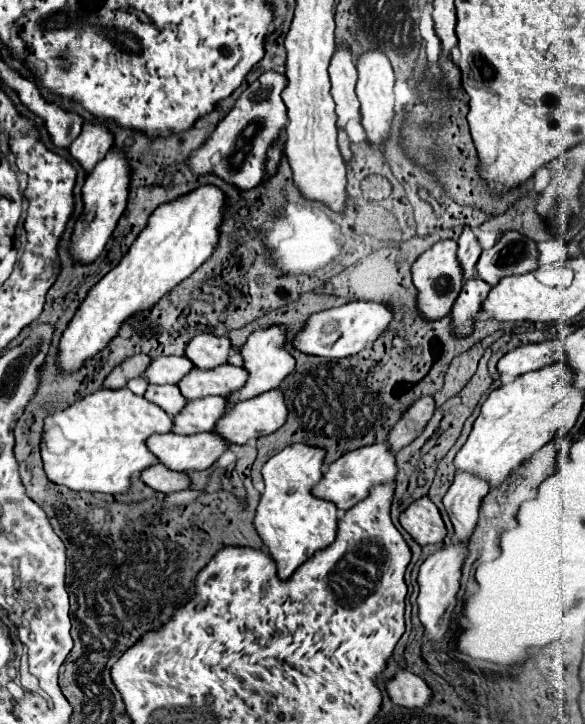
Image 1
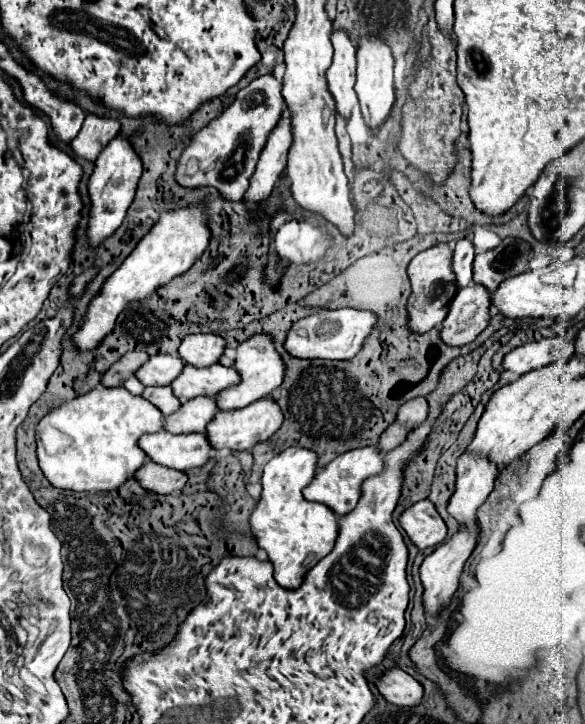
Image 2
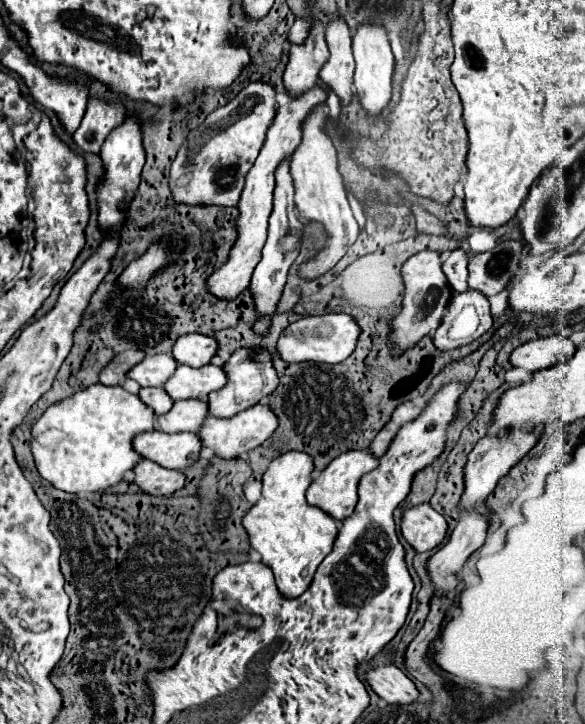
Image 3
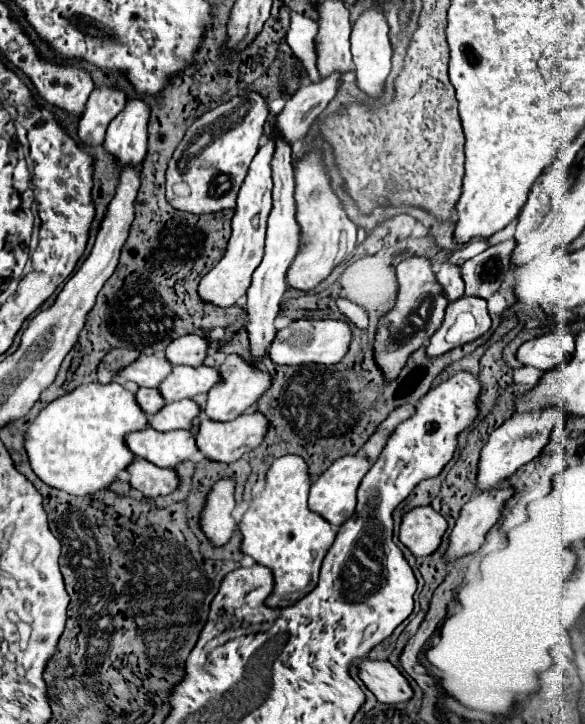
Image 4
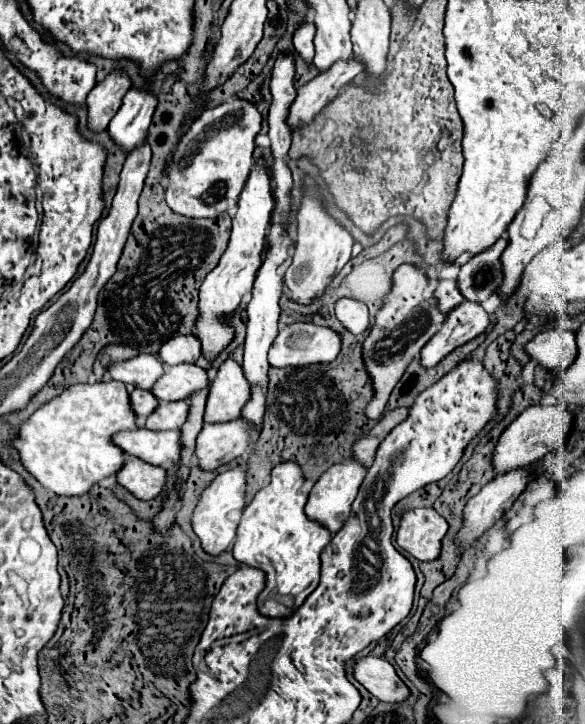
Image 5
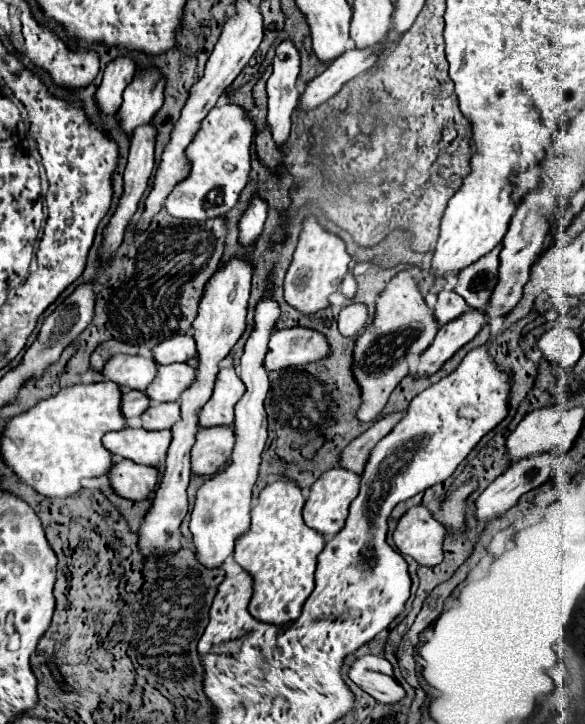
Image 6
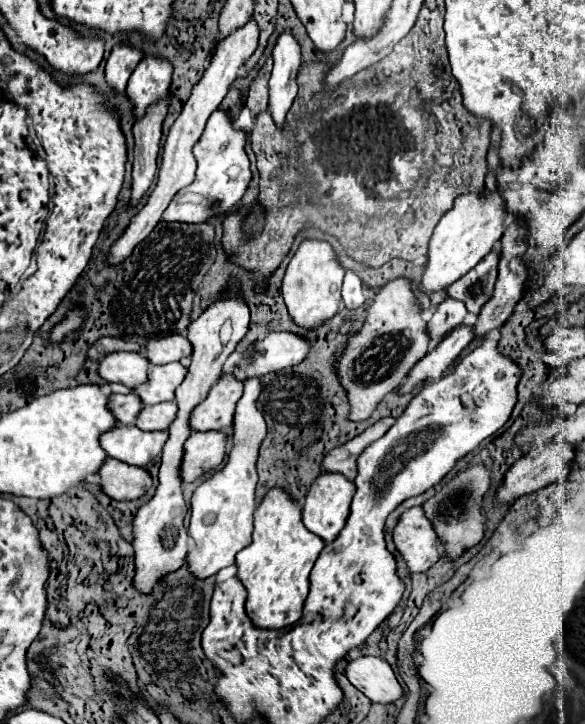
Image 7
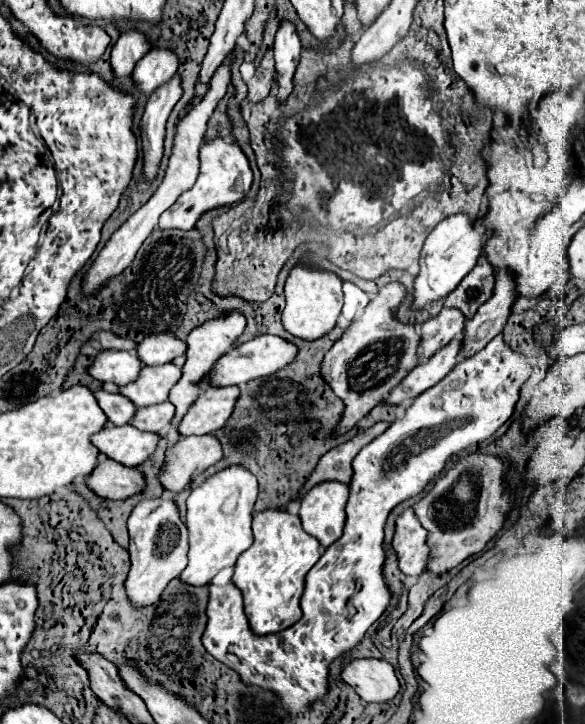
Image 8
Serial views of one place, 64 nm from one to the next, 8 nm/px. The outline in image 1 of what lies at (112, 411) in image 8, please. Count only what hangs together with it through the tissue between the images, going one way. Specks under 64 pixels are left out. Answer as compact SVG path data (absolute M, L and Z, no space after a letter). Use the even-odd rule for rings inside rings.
M150 384L146 394L144 394L144 398L154 402L154 404L158 404L164 412L168 412L172 416L178 414L184 408L184 404L186 404L184 396L180 394L180 390L176 386L156 386L156 384Z

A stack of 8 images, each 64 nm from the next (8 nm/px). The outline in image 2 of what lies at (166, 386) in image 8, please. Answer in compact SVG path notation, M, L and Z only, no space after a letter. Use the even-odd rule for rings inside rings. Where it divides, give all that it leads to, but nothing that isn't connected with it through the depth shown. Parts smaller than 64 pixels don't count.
M212 364L208 368L184 366L180 376L172 380L170 388L180 402L186 402L196 396L216 396L216 392L238 382L238 372L234 372L232 368L224 368L220 364Z

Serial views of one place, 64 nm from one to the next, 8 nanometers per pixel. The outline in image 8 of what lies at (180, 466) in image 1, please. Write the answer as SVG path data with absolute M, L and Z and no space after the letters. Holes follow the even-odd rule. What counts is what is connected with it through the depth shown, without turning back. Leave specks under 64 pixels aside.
M108 424L104 430L92 436L92 444L106 454L110 460L116 460L124 466L138 466L142 464L158 444L160 436L152 432L136 430L134 426L112 426Z

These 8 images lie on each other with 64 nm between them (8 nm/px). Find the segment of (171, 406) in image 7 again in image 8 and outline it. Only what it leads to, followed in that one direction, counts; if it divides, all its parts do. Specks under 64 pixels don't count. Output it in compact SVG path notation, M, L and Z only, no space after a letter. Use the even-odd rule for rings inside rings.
M162 402L156 406L138 408L134 412L134 418L130 420L130 424L144 432L162 434L168 428L168 424L172 422L172 418L174 418L174 406L170 402Z

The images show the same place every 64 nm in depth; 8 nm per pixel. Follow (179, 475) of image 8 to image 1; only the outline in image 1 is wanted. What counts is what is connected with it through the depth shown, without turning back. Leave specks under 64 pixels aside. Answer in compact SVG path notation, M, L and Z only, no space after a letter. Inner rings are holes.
M270 390L246 402L238 402L216 422L214 432L228 444L248 444L260 436L276 432L286 422L288 410L280 390Z

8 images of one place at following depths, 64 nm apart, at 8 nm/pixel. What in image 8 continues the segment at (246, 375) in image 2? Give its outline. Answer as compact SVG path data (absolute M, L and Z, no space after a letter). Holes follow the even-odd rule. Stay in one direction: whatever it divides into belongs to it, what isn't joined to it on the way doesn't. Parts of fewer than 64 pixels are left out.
M210 386L206 388L194 402L192 408L184 414L180 420L180 436L200 436L200 434L212 434L218 430L218 424L226 424L230 418L236 398L238 398L238 388L236 386Z

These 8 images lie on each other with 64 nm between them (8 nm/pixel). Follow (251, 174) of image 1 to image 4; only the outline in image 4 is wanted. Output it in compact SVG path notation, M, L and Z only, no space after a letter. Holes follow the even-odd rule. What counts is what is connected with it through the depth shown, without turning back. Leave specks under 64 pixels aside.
M258 92L250 94L240 94L234 96L232 100L204 112L184 134L182 142L178 144L168 170L166 170L166 200L172 204L172 208L180 212L190 212L190 214L214 214L220 210L234 210L236 208L236 196L238 190L244 182L244 176L248 172L248 166L252 158L258 152L258 140L264 130L264 122L268 118L268 106L264 98Z

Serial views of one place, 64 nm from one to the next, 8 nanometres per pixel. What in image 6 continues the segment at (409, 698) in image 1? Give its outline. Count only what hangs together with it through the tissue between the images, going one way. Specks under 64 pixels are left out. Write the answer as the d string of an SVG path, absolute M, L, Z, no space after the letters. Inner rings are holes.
M362 656L358 658L348 672L350 680L360 686L366 694L370 694L376 702L394 704L400 702L406 692L394 678L394 670L390 662L382 656Z

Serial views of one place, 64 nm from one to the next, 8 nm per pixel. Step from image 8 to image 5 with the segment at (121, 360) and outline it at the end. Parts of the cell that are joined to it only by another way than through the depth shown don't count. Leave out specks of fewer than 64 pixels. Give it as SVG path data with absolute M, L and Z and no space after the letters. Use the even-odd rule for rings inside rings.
M138 354L132 360L122 360L120 364L112 364L108 372L112 380L132 384L142 390L150 390L154 382L164 374L164 364L152 354Z

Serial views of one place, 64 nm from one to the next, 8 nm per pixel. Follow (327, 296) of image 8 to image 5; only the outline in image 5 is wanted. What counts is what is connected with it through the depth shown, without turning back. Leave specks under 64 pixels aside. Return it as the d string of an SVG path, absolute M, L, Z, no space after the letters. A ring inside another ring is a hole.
M306 178L304 200L302 200L302 208L298 210L298 216L296 216L296 226L298 226L296 246L294 246L294 254L292 254L292 264L284 276L284 286L292 294L290 300L294 300L298 304L312 304L326 292L332 278L352 258L354 240L334 218L330 218L326 214L322 202L316 198L312 178Z

